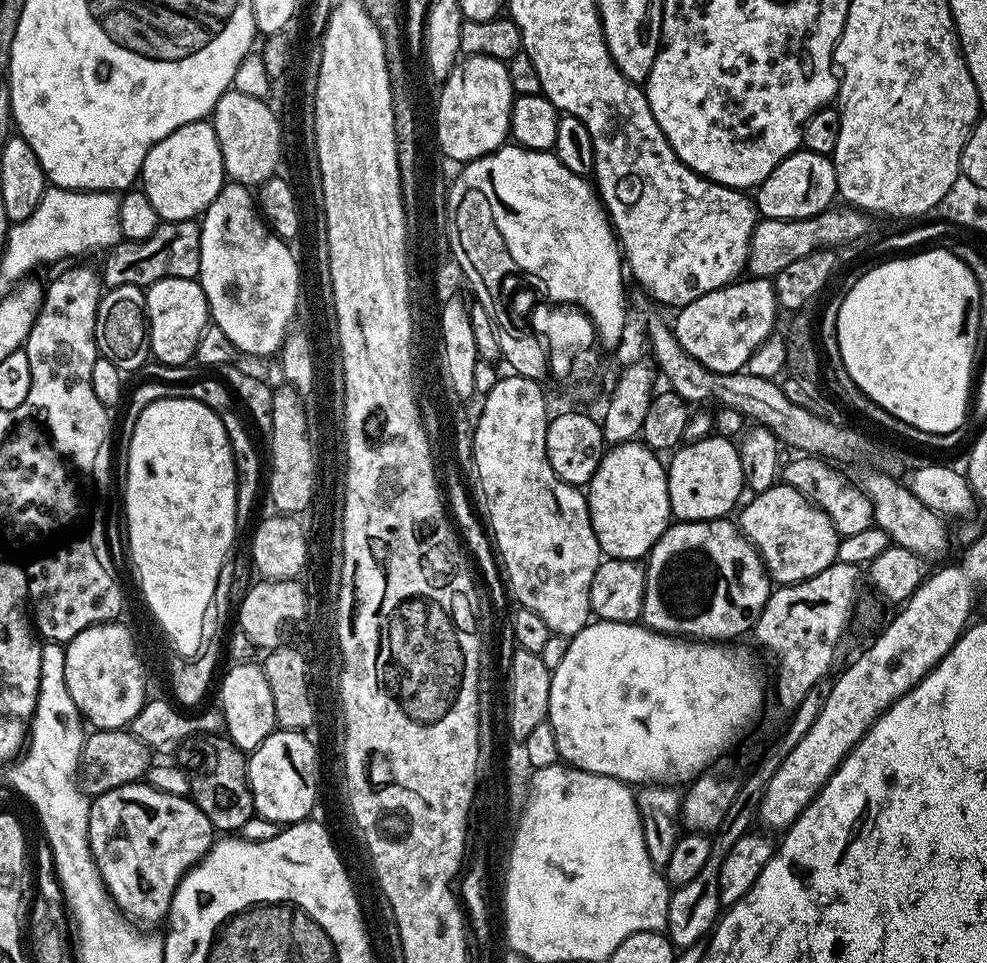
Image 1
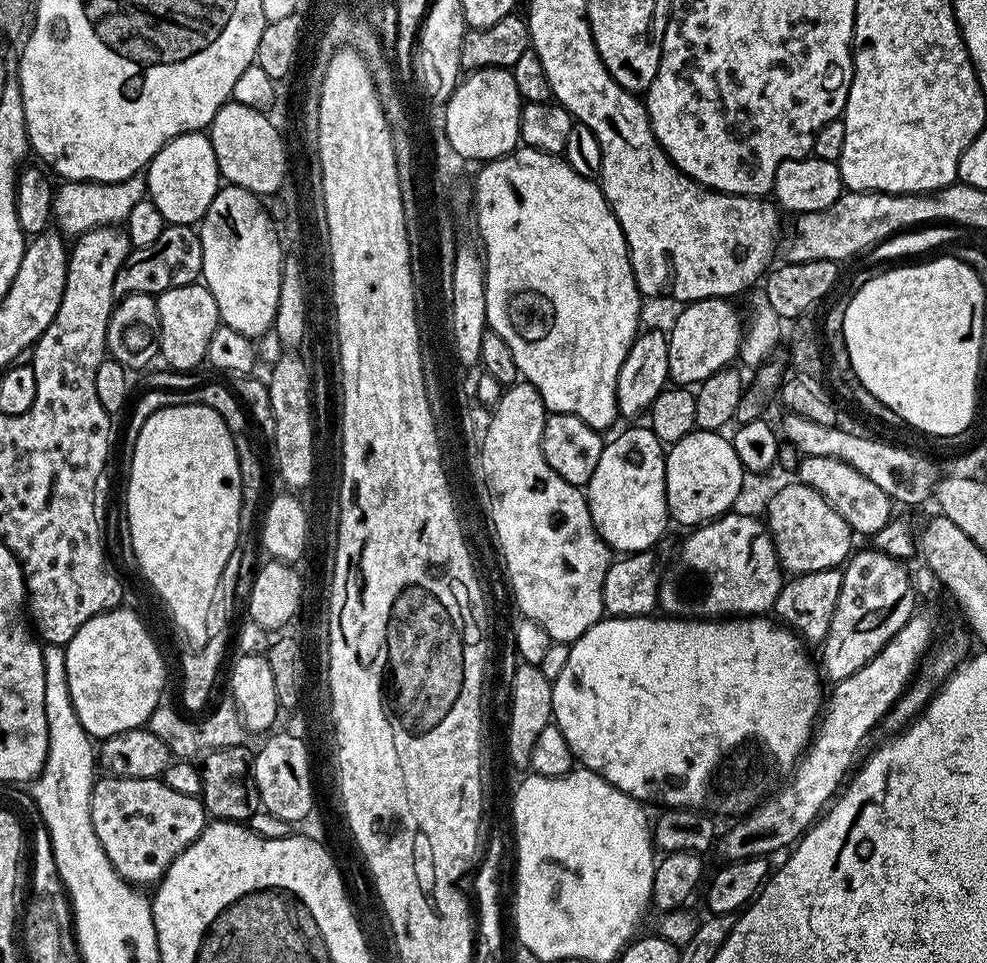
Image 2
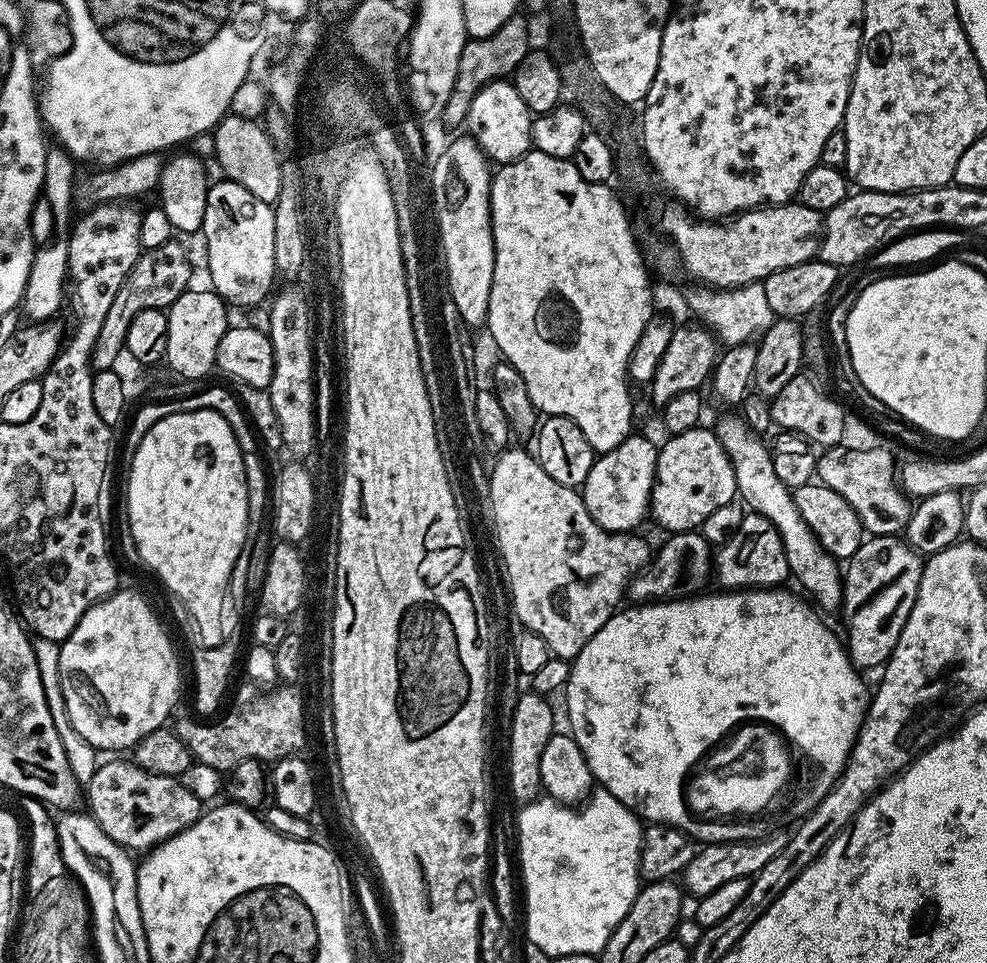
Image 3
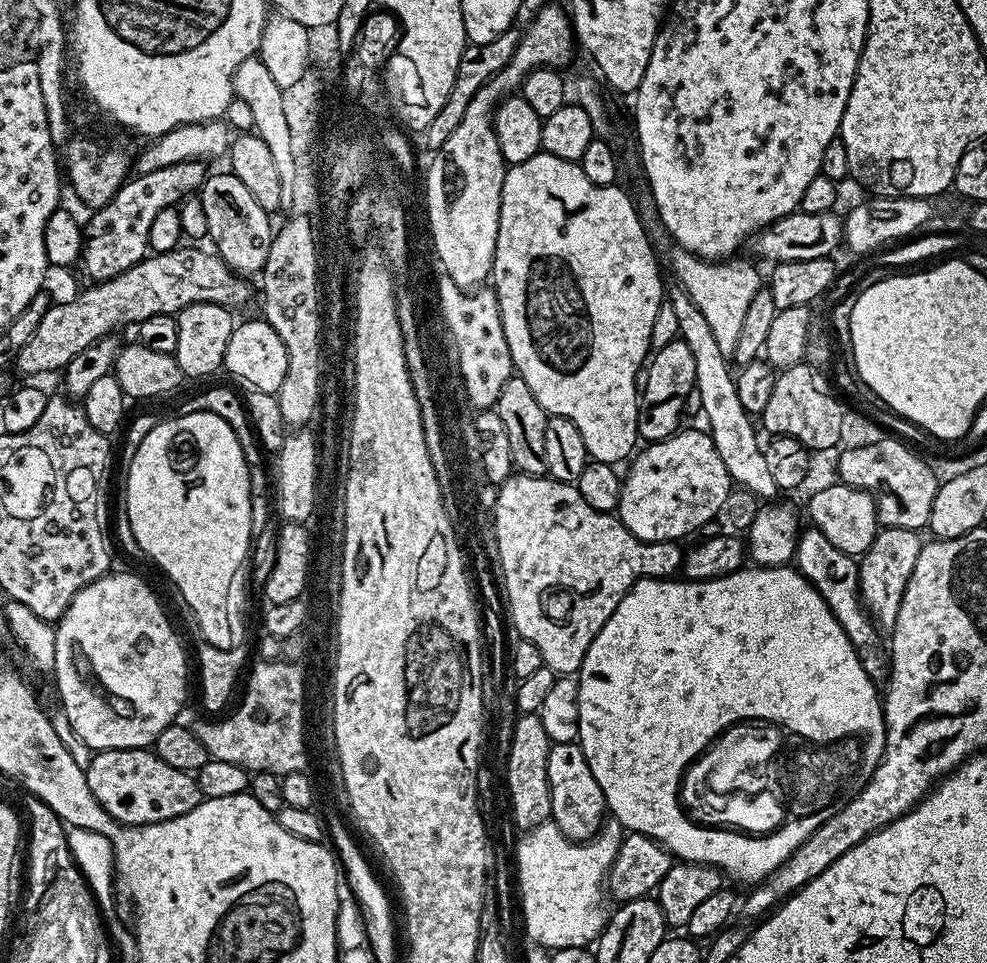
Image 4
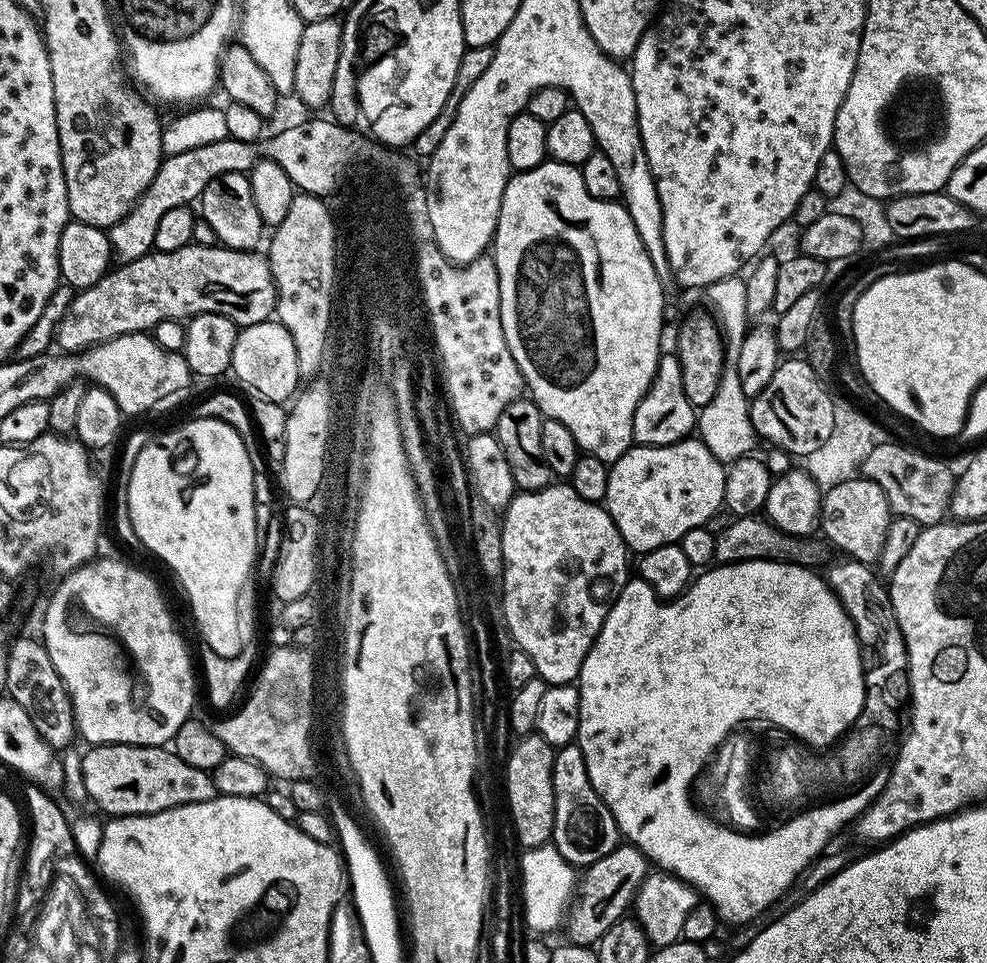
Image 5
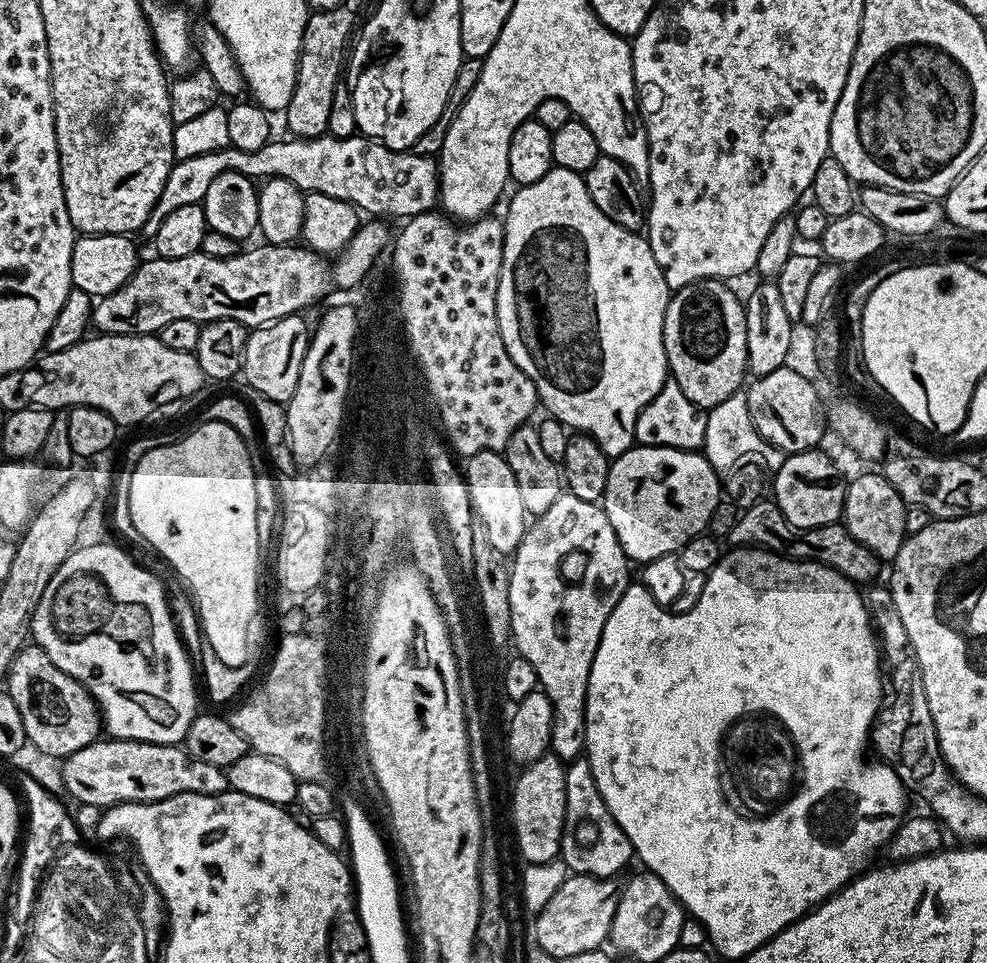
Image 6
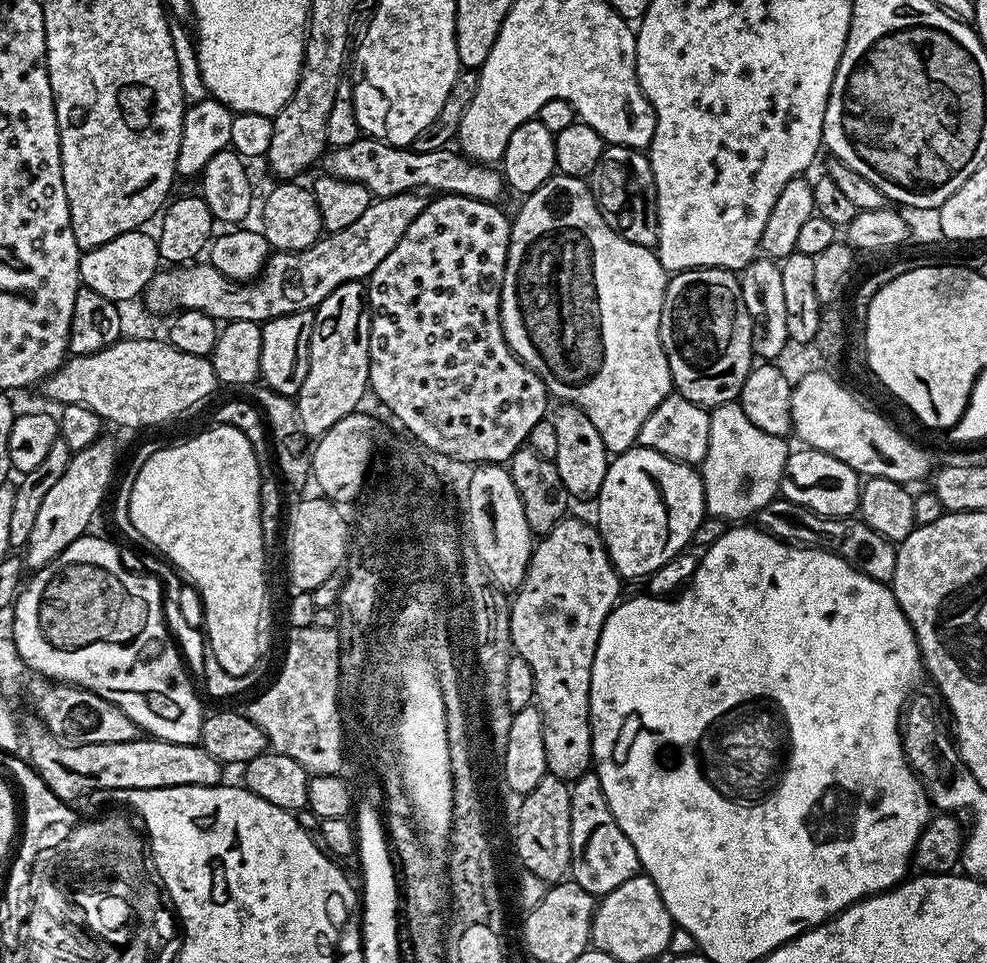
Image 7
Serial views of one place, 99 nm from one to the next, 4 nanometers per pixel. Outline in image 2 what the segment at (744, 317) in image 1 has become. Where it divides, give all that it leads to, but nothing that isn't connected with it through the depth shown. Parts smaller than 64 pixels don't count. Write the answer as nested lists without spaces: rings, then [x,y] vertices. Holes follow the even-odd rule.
[[[731,299],[693,300],[685,303],[671,332],[669,346],[669,377],[676,386],[696,386],[718,370],[729,367],[739,357],[742,339],[742,316],[736,313]]]

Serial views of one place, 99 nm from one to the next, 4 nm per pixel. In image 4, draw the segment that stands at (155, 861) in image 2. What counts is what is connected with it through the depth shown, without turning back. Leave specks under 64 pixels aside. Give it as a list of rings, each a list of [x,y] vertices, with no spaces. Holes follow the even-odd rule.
[[[106,748],[97,751],[86,775],[94,798],[119,824],[153,824],[178,818],[202,799],[200,787],[191,772],[174,770],[148,748]]]

